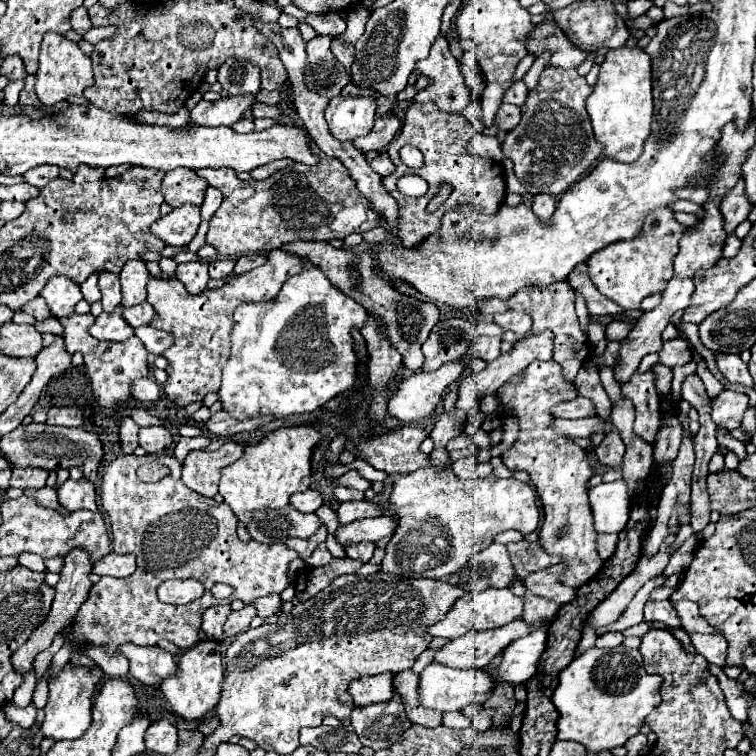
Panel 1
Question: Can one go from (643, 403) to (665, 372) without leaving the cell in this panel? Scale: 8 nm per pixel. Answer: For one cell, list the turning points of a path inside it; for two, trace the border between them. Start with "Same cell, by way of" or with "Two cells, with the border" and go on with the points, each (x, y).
Two cells, with the border (651, 369), (656, 374), (657, 392), (659, 393), (659, 398), (662, 399)

